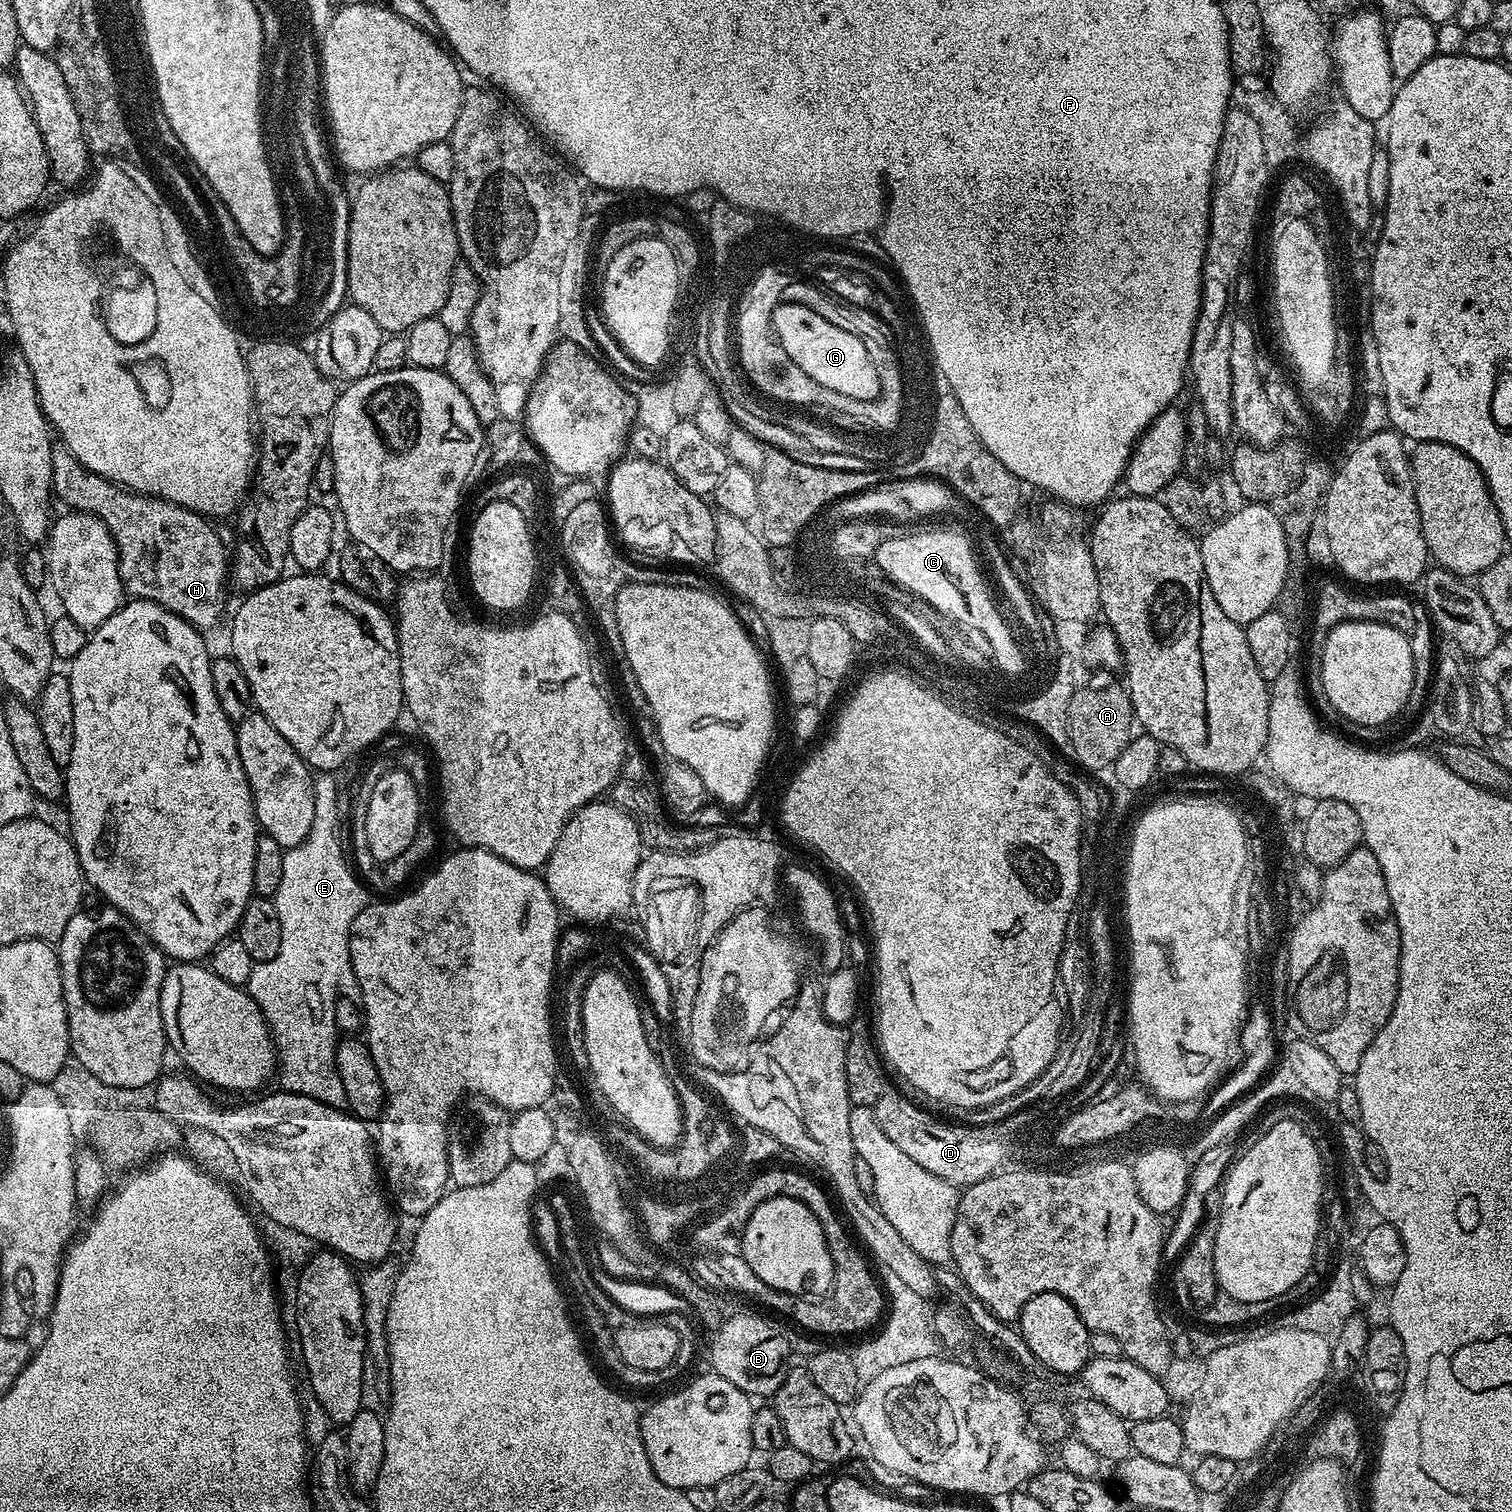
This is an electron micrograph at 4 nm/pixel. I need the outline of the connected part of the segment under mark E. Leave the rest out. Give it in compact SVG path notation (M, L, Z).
M320 774L315 777L314 822L310 834L298 846L287 849L282 862L282 886L274 897L278 910L278 922L282 922L282 947L278 954L266 962L254 966L246 991L256 1000L262 1010L264 1021L272 1031L272 1042L278 1057L279 1087L296 1095L306 1095L318 1102L336 1108L336 1100L346 1100L346 1092L336 1092L336 1045L338 1031L335 1024L335 1004L339 984L355 985L356 976L350 962L350 930L354 918L370 903L369 889L350 863L349 853L340 845L340 808L336 805L335 775Z

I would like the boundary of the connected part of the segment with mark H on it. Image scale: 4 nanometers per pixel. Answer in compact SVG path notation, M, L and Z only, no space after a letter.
M63 446L52 450L52 491L55 499L60 500L69 509L88 512L107 526L116 543L120 559L120 577L124 591L137 600L149 600L160 604L166 610L178 614L186 622L201 630L212 628L224 612L224 580L230 576L230 556L224 553L224 544L220 536L211 528L209 521L196 512L186 510L169 500L160 500L157 496L141 496L130 492L119 484L112 484L106 478L86 470L74 454Z

